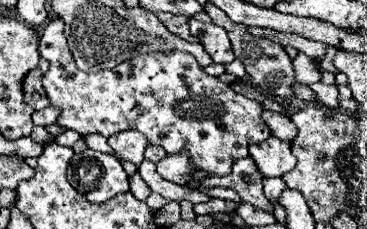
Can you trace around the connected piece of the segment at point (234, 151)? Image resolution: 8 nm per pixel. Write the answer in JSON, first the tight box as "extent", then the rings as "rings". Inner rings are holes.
{"extent":[38,18,270,176],"rings":[[[60,18],[48,22],[38,50],[50,62],[44,88],[50,104],[62,112],[58,124],[82,136],[96,132],[108,138],[122,130],[138,130],[150,144],[162,146],[168,154],[180,150],[196,154],[196,166],[216,176],[226,176],[234,160],[248,156],[250,144],[270,136],[270,128],[262,120],[264,106],[208,76],[188,52],[138,54],[112,70],[86,74],[74,64]]]}

